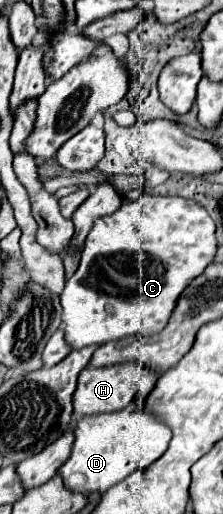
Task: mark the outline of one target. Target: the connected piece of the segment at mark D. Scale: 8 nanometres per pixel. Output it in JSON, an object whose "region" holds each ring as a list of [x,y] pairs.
{"region":[[[136,401],[112,415],[92,415],[90,419],[78,419],[72,435],[72,453],[58,467],[58,475],[62,477],[68,491],[82,495],[106,493],[112,485],[124,481],[130,473],[150,467],[156,459],[162,457],[172,437],[170,429],[150,413],[142,411],[142,405]]]}

